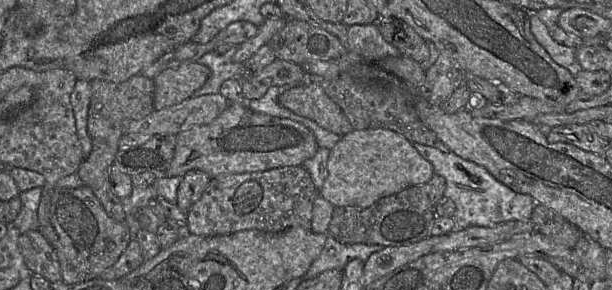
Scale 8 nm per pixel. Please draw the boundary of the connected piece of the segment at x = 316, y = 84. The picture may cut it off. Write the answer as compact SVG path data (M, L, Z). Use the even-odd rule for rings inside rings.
M306 79L284 90L278 97L278 103L341 137L353 131L341 108L327 96L318 79Z

